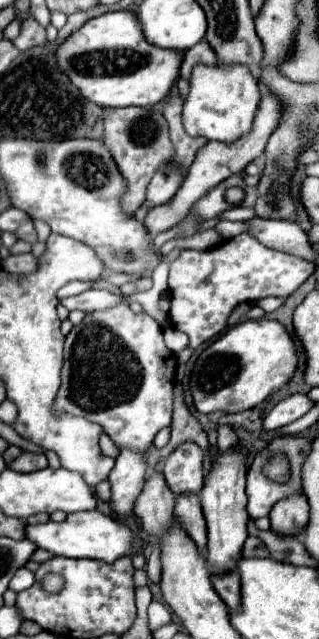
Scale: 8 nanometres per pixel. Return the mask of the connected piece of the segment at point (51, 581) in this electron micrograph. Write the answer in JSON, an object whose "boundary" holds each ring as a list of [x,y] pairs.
{"boundary":[[[49,574],[43,578],[43,590],[47,592],[59,592],[63,588],[63,578],[59,574]]]}

